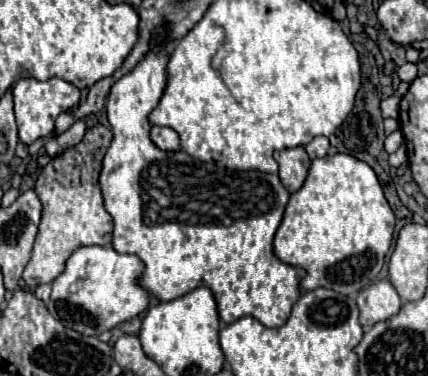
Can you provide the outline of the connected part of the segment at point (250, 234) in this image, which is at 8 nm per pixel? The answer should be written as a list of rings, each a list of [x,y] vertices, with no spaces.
[[[165,32],[161,40],[153,42],[133,72],[121,76],[107,96],[105,108],[113,140],[103,158],[99,184],[105,208],[115,222],[113,248],[117,252],[135,254],[145,262],[141,284],[159,300],[175,300],[199,286],[207,286],[215,294],[217,308],[225,324],[243,316],[253,316],[267,328],[279,328],[289,320],[293,304],[301,298],[299,284],[305,278],[303,268],[289,266],[273,254],[273,236],[281,224],[289,192],[275,174],[227,170],[215,162],[201,162],[187,152],[163,152],[153,144],[149,138],[151,124],[147,116],[159,104],[167,88],[167,64],[171,56],[167,52],[167,38],[169,32]]]

